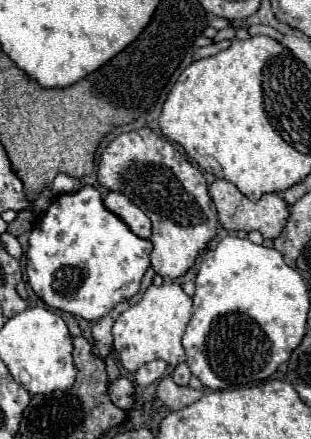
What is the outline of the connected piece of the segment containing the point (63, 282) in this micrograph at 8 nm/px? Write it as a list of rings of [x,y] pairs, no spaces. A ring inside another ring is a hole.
[[[85,186],[75,194],[57,196],[43,218],[35,224],[29,236],[27,248],[27,282],[33,292],[51,308],[69,312],[83,320],[99,320],[103,318],[115,304],[131,298],[141,284],[145,270],[151,266],[149,254],[153,246],[149,240],[137,238],[125,222],[121,222],[115,214],[107,212],[101,200],[101,192],[95,186]]]

